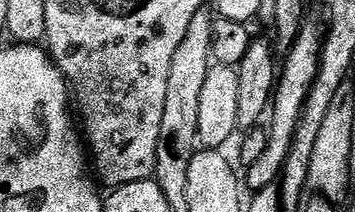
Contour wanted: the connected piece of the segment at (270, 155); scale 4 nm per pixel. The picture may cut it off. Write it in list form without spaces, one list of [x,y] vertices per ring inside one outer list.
[[[312,19],[305,20],[304,26],[300,29],[300,34],[292,48],[287,50],[285,59],[282,61],[282,68],[278,73],[276,91],[270,106],[270,121],[272,125],[268,129],[269,142],[266,151],[263,152],[252,165],[248,167],[249,190],[265,189],[273,184],[284,172],[284,164],[292,150],[292,140],[296,134],[296,128],[302,115],[302,107],[306,103],[306,95],[310,95],[310,87],[314,83],[314,75],[318,75],[320,66],[320,52],[324,46],[324,33],[322,25]]]

